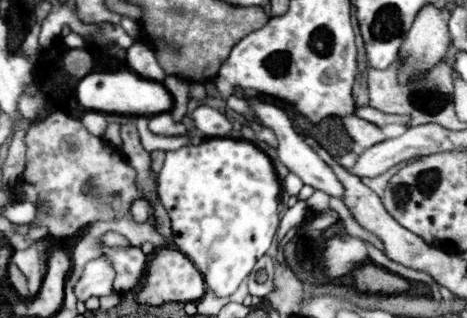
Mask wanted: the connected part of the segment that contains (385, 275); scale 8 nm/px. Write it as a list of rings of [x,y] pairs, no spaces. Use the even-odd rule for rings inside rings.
[[[364,263],[356,271],[352,271],[354,285],[358,291],[372,291],[372,293],[406,293],[408,281],[400,275],[394,275],[374,263]]]

